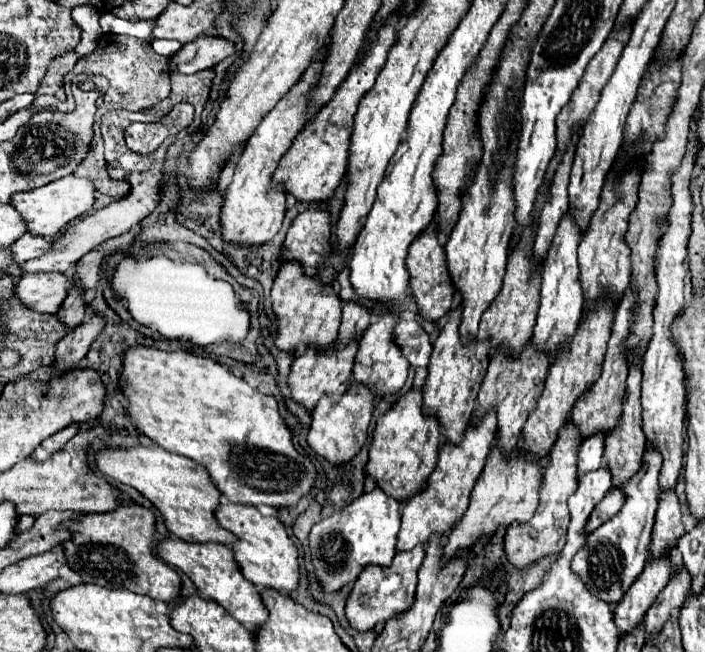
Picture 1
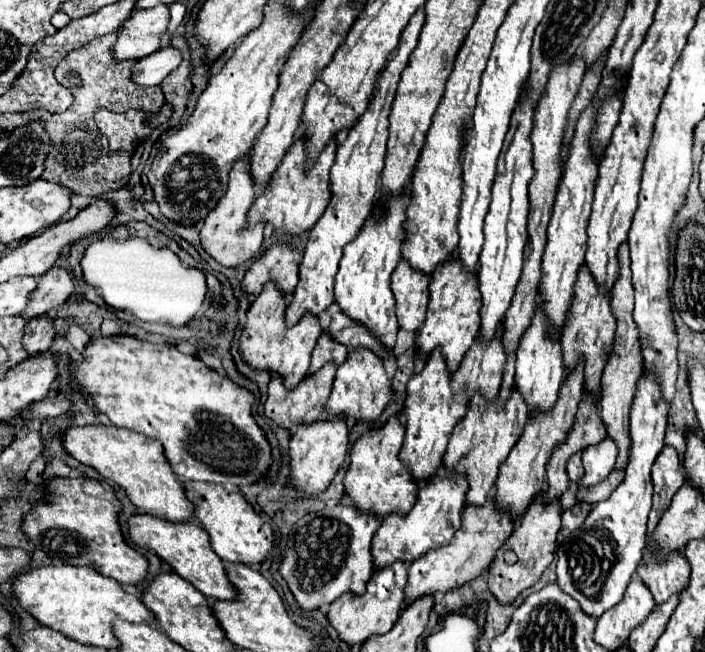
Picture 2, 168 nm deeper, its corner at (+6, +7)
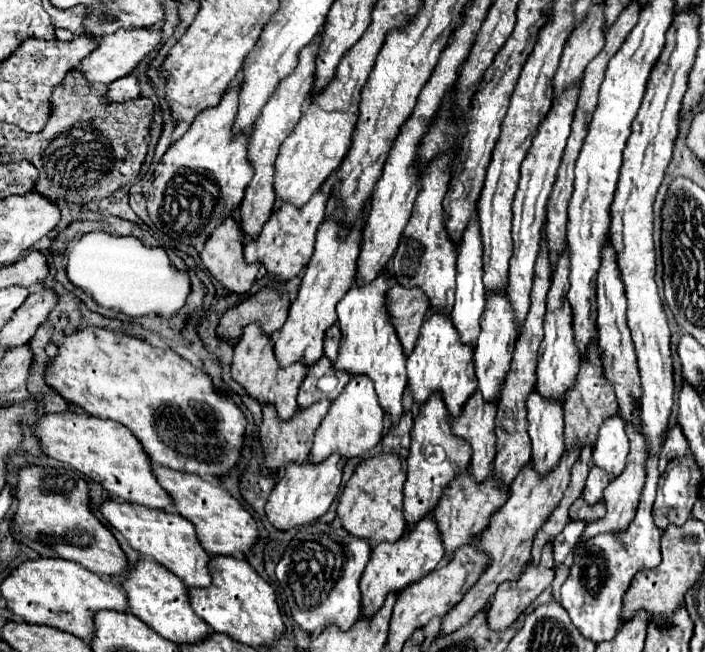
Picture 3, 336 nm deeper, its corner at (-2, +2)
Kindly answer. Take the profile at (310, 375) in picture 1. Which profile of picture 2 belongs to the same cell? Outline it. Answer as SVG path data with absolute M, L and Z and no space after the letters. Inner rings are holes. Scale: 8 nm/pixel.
M326 362L316 374L306 376L296 388L288 390L284 386L284 380L280 378L280 374L274 374L268 386L268 400L264 404L264 412L268 418L272 418L276 424L286 426L290 430L294 430L298 424L306 422L314 422L324 418L324 406L330 398L330 390L332 390L332 382L334 382L334 374L336 374L336 364L334 362Z

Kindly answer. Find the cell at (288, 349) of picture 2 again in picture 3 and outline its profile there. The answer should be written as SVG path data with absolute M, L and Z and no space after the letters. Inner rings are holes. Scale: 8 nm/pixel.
M252 323L244 329L240 341L234 347L234 357L232 357L232 379L236 383L240 383L244 387L244 391L264 403L264 405L274 405L276 413L280 415L280 419L290 419L298 405L296 405L296 395L300 389L300 383L306 377L306 365L304 363L294 363L290 367L280 367L276 357L274 357L274 349L272 349L272 339L268 339L258 323Z

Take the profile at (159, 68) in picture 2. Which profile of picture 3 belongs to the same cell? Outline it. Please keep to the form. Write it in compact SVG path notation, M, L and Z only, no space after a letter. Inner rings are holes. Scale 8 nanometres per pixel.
M126 75L122 79L112 81L112 85L108 85L106 101L110 101L110 103L124 103L128 99L136 99L138 93L140 93L138 79L134 75Z

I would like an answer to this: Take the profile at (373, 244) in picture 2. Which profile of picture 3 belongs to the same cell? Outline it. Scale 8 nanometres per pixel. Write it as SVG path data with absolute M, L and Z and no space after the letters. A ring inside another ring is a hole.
M388 273L378 275L376 281L358 287L356 283L338 303L338 325L342 331L340 351L332 367L336 371L344 371L350 377L364 375L372 379L378 403L382 411L388 415L390 425L398 425L402 415L402 393L406 387L406 355L396 337L396 331L390 323L386 311L386 289L388 289Z

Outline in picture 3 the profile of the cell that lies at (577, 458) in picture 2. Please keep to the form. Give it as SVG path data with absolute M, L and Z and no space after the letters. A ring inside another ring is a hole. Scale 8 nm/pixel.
M592 467L592 469L590 469L590 475L588 475L588 481L586 481L586 487L584 487L584 493L582 493L582 499L584 499L588 505L594 505L594 503L602 501L604 487L608 487L608 483L610 483L612 479L614 479L612 473L600 471L600 467Z

